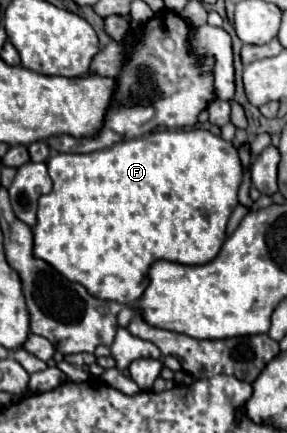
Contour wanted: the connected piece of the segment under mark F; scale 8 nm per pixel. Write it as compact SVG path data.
M197 128L190 130L166 129L153 132L149 136L125 140L125 142L115 144L109 150L97 150L91 154L55 154L53 158L49 158L47 168L49 168L49 176L53 180L53 190L51 190L51 194L39 198L37 224L33 228L33 242L35 242L33 256L51 264L69 282L83 284L91 296L95 296L99 300L113 300L119 304L135 304L143 296L143 292L149 286L149 268L157 260L169 260L169 262L179 262L179 264L207 264L207 262L211 262L217 256L221 244L225 242L225 226L227 226L227 220L229 220L233 208L237 206L237 190L239 190L241 180L243 180L243 170L241 170L241 162L239 162L235 146L231 142L221 140L219 136L215 136L207 130Z

